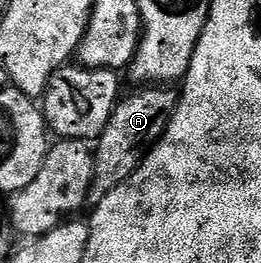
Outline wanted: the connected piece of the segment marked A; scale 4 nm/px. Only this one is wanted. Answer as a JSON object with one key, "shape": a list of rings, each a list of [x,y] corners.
{"shape":[[[147,85],[138,88],[138,93],[122,96],[113,109],[107,127],[96,138],[93,149],[93,182],[89,188],[88,204],[96,207],[103,205],[112,197],[121,184],[128,181],[143,164],[147,154],[160,142],[166,133],[171,119],[177,116],[176,88],[167,85]]]}

